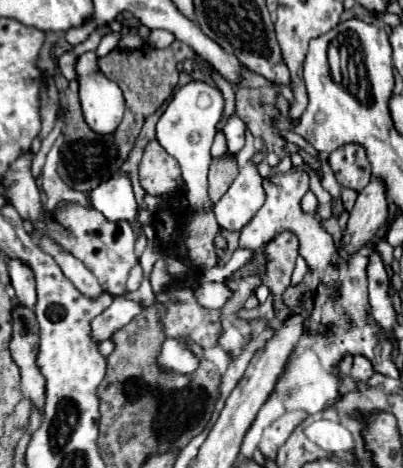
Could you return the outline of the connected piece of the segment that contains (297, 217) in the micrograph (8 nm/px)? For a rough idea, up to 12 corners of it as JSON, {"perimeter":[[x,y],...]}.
{"perimeter":[[307,173],[263,181],[267,201],[241,231],[261,249],[293,231],[307,267],[335,289],[345,259],[315,215],[303,213]]}

